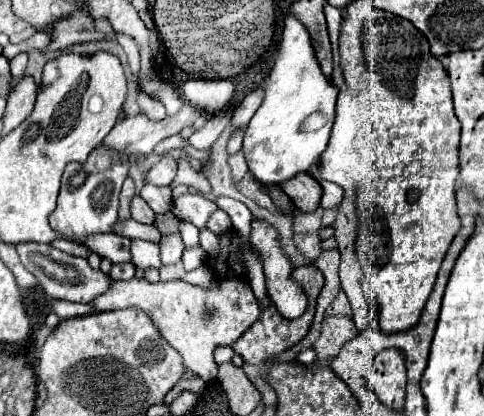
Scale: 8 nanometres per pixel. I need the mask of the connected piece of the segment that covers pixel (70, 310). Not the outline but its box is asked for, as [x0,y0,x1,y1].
[52,300,96,318]

